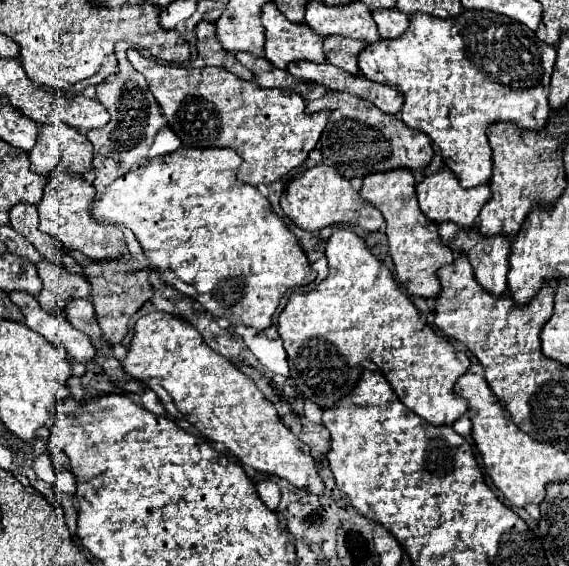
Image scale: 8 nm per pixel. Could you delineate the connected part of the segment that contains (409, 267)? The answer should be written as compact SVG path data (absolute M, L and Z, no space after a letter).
M391 169L391 173L369 173L363 179L361 197L371 201L385 217L387 237L389 237L389 253L397 267L397 279L407 289L407 293L417 297L437 297L441 291L437 269L449 265L455 257L453 251L443 245L437 225L423 217L423 211L417 205L415 195L415 177L409 169Z

